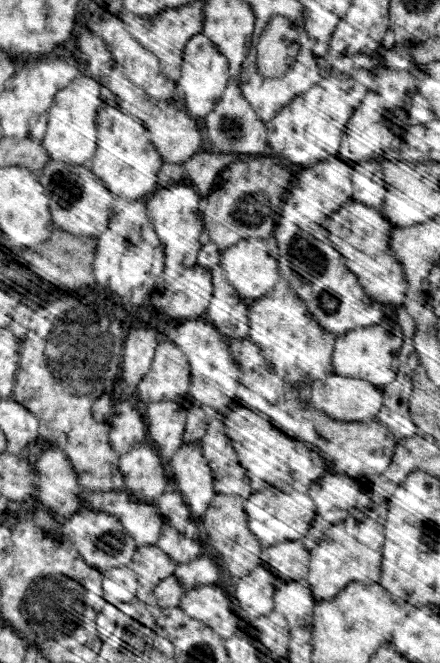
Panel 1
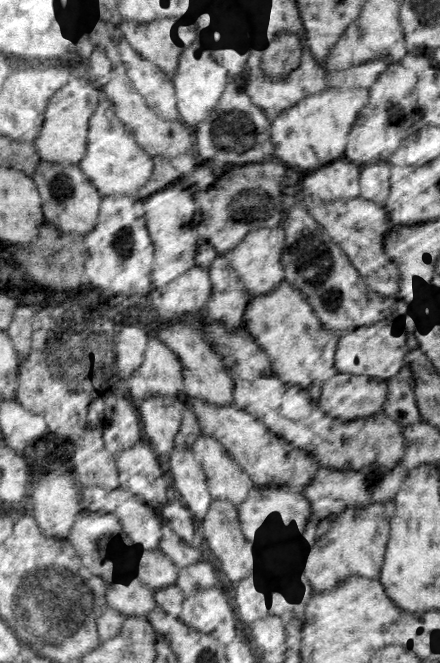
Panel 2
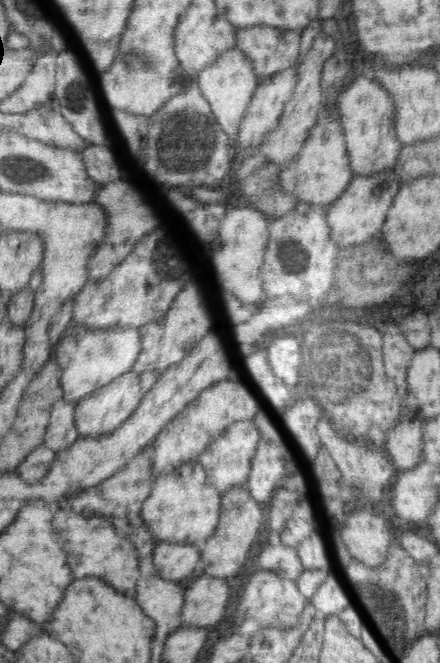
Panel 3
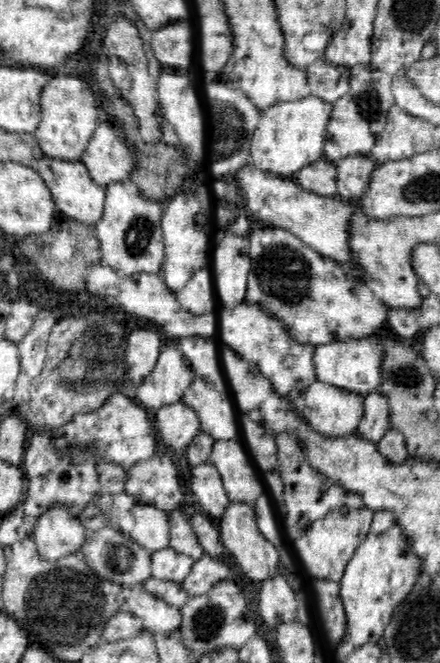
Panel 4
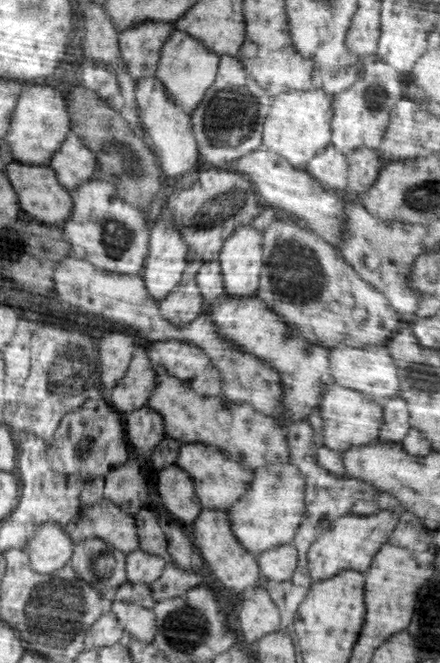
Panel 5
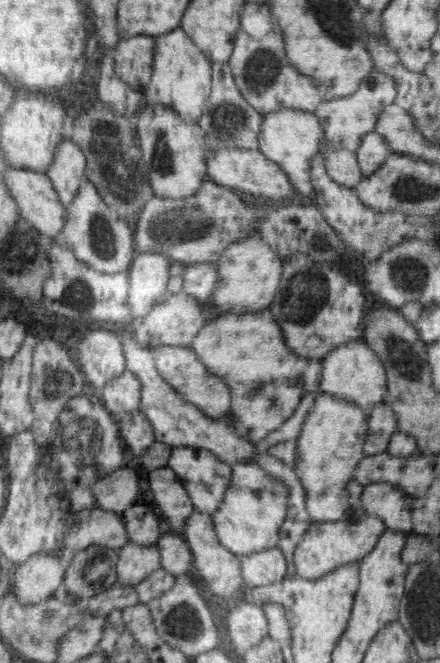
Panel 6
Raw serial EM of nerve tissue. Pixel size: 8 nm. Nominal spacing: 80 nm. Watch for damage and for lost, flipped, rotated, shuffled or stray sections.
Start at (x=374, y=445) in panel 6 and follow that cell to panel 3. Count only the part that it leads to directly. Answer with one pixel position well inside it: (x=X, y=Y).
(x=60, y=433)

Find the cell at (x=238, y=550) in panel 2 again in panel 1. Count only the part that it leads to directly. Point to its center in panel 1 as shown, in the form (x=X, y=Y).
(x=226, y=521)

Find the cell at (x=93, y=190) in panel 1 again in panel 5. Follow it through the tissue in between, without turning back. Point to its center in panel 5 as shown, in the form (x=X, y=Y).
(x=40, y=195)

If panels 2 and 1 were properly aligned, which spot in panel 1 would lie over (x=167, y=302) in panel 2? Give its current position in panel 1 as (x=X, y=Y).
(x=171, y=305)

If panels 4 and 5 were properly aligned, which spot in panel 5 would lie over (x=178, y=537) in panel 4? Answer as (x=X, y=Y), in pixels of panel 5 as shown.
(x=152, y=538)

